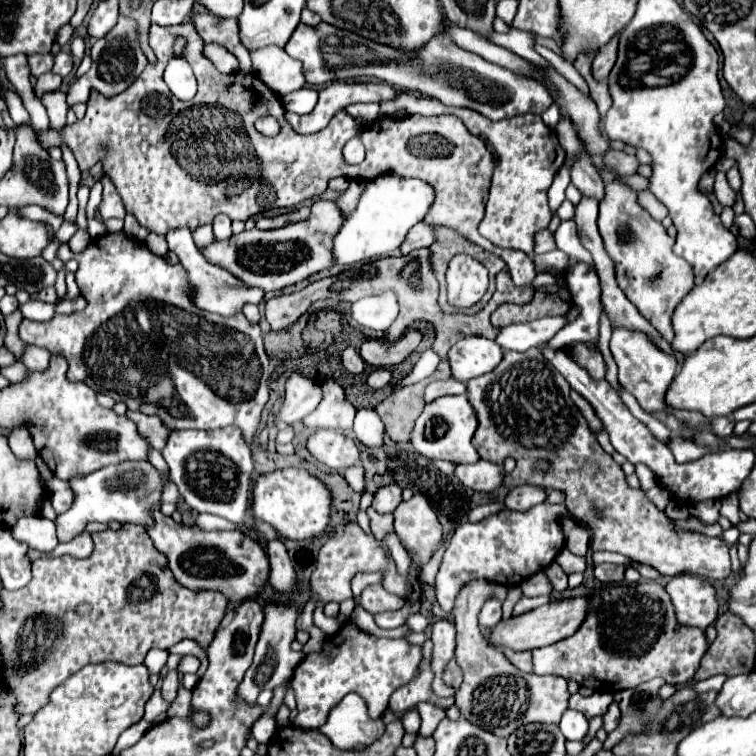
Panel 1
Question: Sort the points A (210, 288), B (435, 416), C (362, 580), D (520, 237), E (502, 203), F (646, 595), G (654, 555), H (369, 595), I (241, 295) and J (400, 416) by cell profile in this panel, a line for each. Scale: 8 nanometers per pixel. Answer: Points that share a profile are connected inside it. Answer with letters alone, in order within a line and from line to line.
A I
B
C
D E
F
G
H
J

